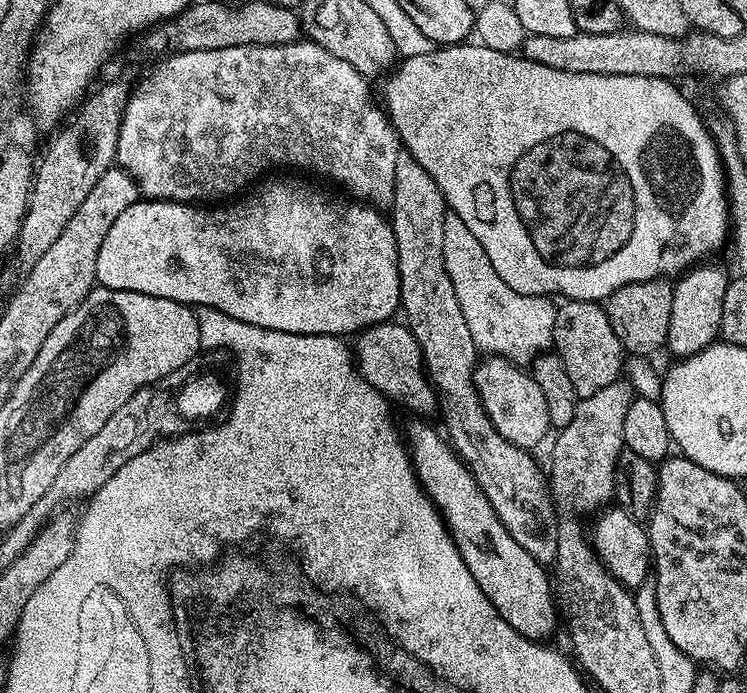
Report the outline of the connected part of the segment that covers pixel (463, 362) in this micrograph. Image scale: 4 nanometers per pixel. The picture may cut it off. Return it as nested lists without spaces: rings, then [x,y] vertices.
[[[406,150],[394,158],[394,198],[390,209],[390,223],[394,242],[396,243],[396,257],[398,258],[398,278],[400,279],[400,307],[404,312],[403,319],[408,329],[418,338],[418,346],[422,350],[425,369],[430,377],[430,383],[436,390],[438,397],[438,416],[444,419],[443,431],[446,439],[456,451],[457,456],[464,461],[464,465],[472,472],[472,477],[486,494],[490,506],[494,506],[494,514],[506,526],[510,538],[530,554],[542,565],[552,566],[556,563],[558,552],[558,530],[560,520],[558,509],[552,499],[549,481],[540,473],[536,460],[531,451],[519,448],[502,438],[495,426],[490,422],[486,410],[480,401],[476,390],[476,383],[472,374],[478,363],[478,349],[474,338],[470,334],[470,326],[466,326],[466,317],[458,306],[458,294],[454,294],[454,282],[450,282],[450,274],[446,274],[444,261],[444,227],[450,209],[444,202],[442,190],[438,190],[438,182],[418,166],[418,162]]]

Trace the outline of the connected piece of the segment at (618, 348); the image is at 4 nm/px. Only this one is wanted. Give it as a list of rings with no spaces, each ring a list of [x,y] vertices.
[[[565,299],[557,307],[552,348],[580,398],[598,394],[598,390],[621,379],[625,371],[626,353],[622,342],[618,342],[618,334],[614,334],[614,326],[610,326],[605,305],[594,300]]]

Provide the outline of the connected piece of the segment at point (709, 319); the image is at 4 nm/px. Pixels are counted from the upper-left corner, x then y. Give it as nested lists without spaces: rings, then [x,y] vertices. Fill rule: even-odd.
[[[704,262],[695,268],[689,268],[675,281],[670,302],[670,330],[666,345],[667,351],[673,352],[673,357],[693,356],[717,343],[722,326],[722,297],[726,295],[730,276],[712,263]]]

